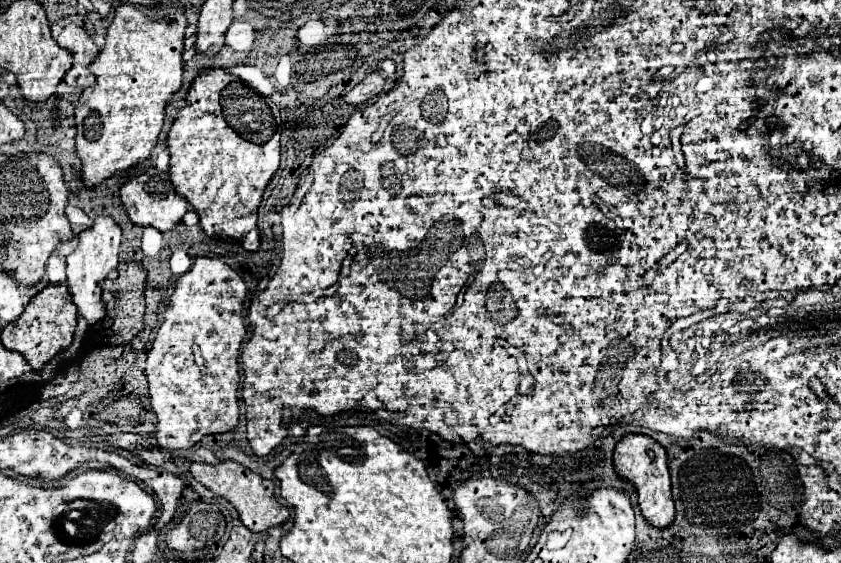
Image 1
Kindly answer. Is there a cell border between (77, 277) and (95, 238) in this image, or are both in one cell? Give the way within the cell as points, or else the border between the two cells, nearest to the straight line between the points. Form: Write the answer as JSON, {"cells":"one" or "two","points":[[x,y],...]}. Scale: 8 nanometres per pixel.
{"cells":"one","points":[[79,256]]}

